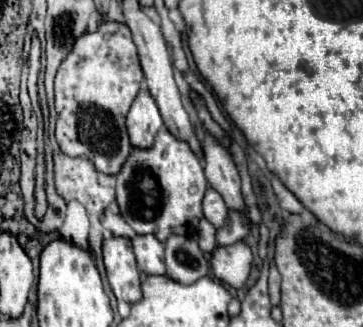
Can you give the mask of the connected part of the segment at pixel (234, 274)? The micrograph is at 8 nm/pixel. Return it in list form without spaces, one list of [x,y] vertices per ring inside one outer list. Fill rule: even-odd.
[[[237,242],[225,248],[215,248],[211,268],[221,282],[229,284],[231,288],[241,288],[249,278],[251,262],[253,262],[251,248],[245,242]]]

